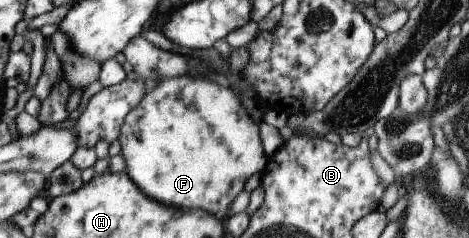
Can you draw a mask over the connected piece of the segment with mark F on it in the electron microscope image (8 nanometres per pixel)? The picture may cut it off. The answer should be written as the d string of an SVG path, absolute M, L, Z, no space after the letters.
M186 73L156 82L154 88L124 117L117 141L125 160L124 171L139 191L166 206L190 210L200 208L216 218L227 216L228 207L246 179L252 174L260 174L268 157L262 151L258 123L252 121L242 107L238 92L210 78L191 77Z

